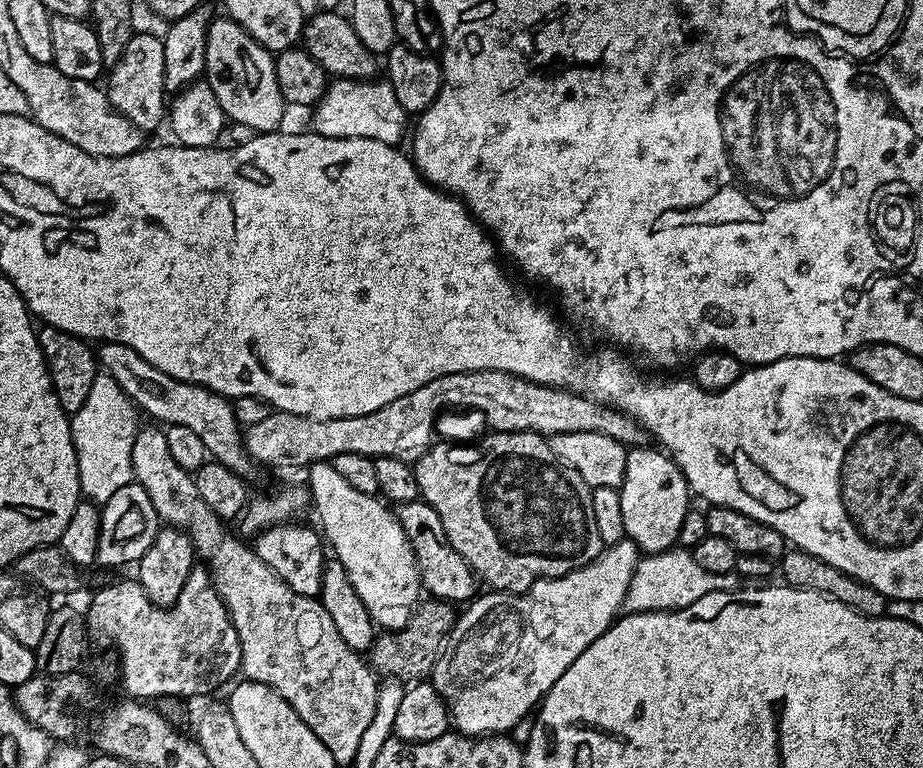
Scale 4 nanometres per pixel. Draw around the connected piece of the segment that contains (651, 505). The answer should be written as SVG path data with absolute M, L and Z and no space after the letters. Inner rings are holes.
M654 446L633 447L626 458L626 474L618 491L625 537L636 543L641 553L666 552L679 541L682 522L690 510L690 489L671 456Z

